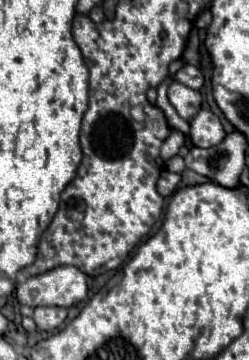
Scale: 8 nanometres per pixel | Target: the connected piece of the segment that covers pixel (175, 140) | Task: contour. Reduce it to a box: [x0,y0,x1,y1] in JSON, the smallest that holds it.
[161,130,185,160]

